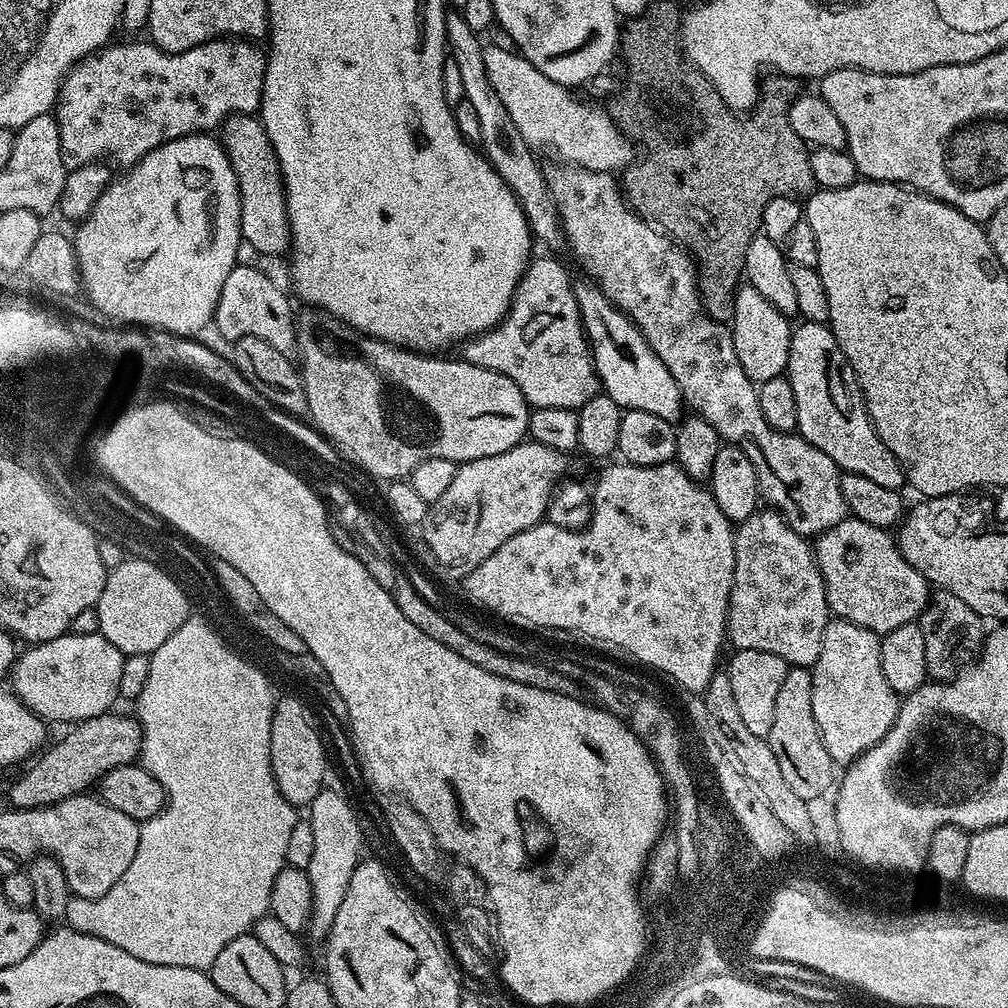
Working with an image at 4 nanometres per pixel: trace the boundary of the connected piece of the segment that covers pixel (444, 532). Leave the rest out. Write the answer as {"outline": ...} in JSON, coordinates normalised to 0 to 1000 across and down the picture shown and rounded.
{"outline":[[[517,438],[498,450],[459,457],[452,465],[450,478],[426,503],[425,515],[419,521],[430,554],[453,573],[466,570],[498,538],[541,515],[544,499],[557,479],[556,471],[563,464],[563,456],[554,446]]]}

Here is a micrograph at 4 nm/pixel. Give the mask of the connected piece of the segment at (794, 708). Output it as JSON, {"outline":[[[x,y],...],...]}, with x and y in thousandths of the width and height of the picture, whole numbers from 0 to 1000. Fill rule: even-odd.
{"outline":[[[783,662],[780,674],[772,685],[768,720],[764,722],[760,733],[764,744],[768,744],[768,752],[772,752],[772,760],[781,778],[788,783],[788,788],[792,788],[792,792],[810,796],[824,778],[826,781],[831,762],[819,744],[819,736],[815,736],[812,716],[808,716],[808,677],[803,664]]]}

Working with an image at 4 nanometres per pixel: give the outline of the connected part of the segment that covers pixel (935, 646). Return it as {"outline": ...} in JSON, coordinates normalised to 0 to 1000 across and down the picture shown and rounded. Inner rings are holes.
{"outline":[[[936,585],[924,588],[911,618],[915,625],[915,633],[919,633],[919,665],[922,672],[929,677],[945,675],[957,656],[965,649],[971,648],[978,630],[976,612],[962,605],[962,601],[954,597],[954,593],[946,593],[946,589]]]}

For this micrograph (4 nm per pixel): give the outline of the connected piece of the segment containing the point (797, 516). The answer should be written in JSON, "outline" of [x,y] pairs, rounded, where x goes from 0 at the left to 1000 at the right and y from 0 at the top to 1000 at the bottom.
{"outline":[[[570,165],[559,166],[545,166],[542,174],[546,192],[550,192],[550,200],[554,204],[562,246],[563,242],[564,248],[571,253],[572,260],[579,265],[579,270],[583,273],[580,275],[633,323],[641,339],[645,339],[649,351],[657,355],[657,363],[669,371],[669,379],[673,379],[673,387],[679,392],[680,402],[688,410],[700,415],[700,419],[712,427],[715,438],[732,442],[740,454],[748,458],[754,491],[763,505],[773,508],[782,521],[799,534],[809,534],[831,522],[831,518],[842,511],[833,485],[833,465],[823,454],[819,454],[819,450],[815,450],[815,446],[812,446],[812,442],[804,442],[804,438],[797,437],[790,429],[768,427],[768,423],[756,415],[751,382],[742,374],[740,367],[736,367],[732,351],[728,351],[725,324],[702,313],[698,305],[692,285],[692,266],[686,253],[666,234],[624,206],[616,180],[608,172],[590,171]]]}

